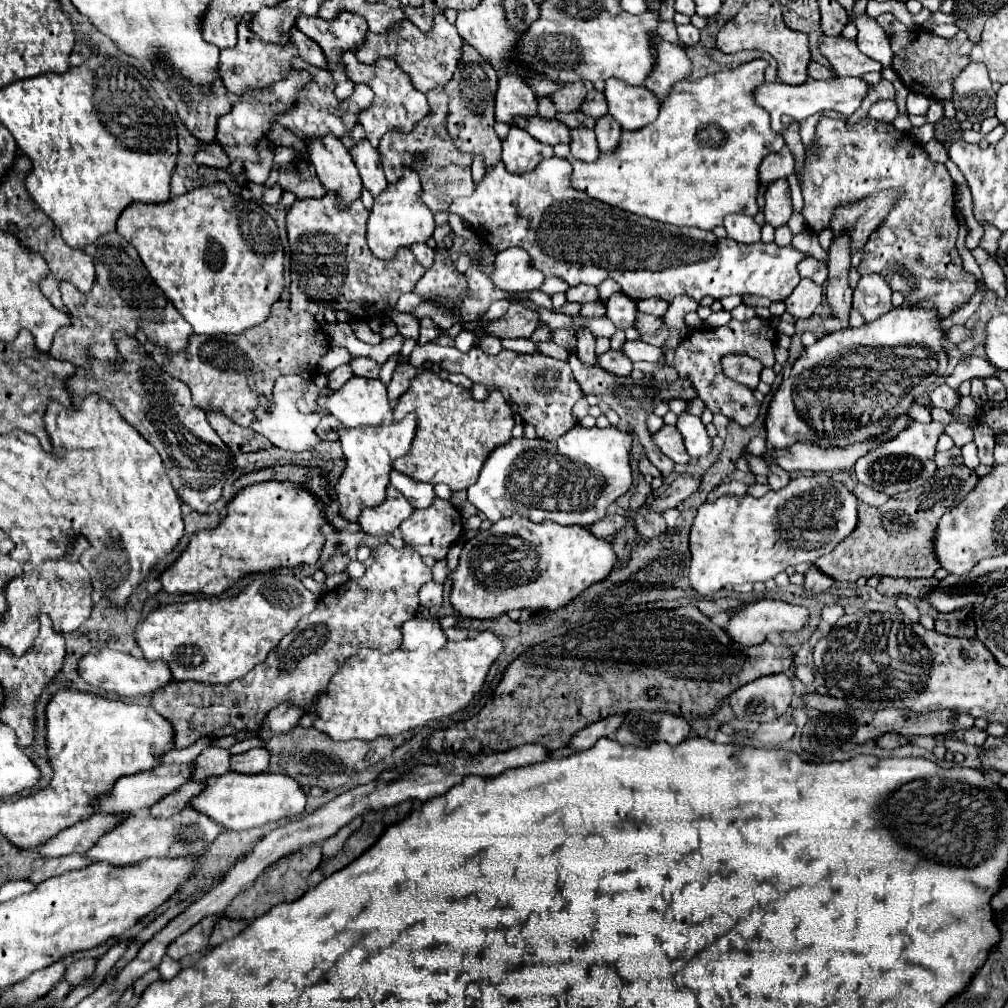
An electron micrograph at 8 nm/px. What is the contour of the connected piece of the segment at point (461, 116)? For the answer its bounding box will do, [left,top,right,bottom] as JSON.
[444,42,502,168]

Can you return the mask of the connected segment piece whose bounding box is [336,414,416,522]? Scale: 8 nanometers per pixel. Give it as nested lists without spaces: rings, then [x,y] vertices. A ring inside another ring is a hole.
[[[408,414],[402,422],[386,422],[380,428],[342,428],[338,430],[340,444],[346,456],[346,468],[336,482],[336,494],[340,500],[340,514],[348,522],[358,522],[358,514],[364,508],[374,508],[384,502],[386,486],[390,484],[392,462],[410,454],[410,446],[416,434],[416,416]]]

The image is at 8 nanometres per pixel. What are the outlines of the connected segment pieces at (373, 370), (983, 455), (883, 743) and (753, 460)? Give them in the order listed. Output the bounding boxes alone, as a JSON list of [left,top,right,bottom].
[[350,358,380,378],[974,424,994,464],[876,732,908,750],[742,452,770,476]]

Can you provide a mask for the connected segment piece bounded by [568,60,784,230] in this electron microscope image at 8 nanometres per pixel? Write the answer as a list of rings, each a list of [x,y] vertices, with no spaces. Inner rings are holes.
[[[752,60],[734,70],[722,70],[696,82],[678,82],[672,88],[670,98],[660,102],[660,116],[640,130],[624,130],[620,146],[612,154],[600,154],[592,164],[578,162],[568,156],[574,166],[572,186],[632,214],[700,230],[722,226],[722,220],[728,214],[744,212],[746,216],[756,216],[756,196],[760,186],[758,166],[770,152],[778,152],[784,146],[782,136],[772,130],[766,110],[754,102],[754,90],[762,86],[766,68],[766,60]]]

